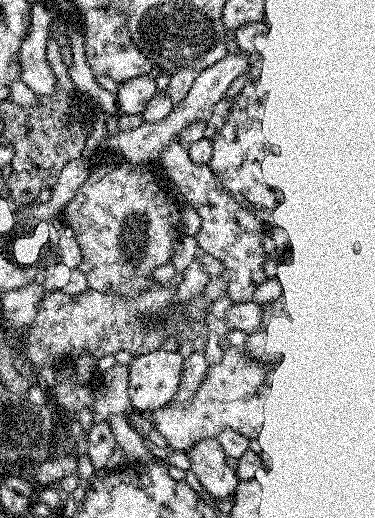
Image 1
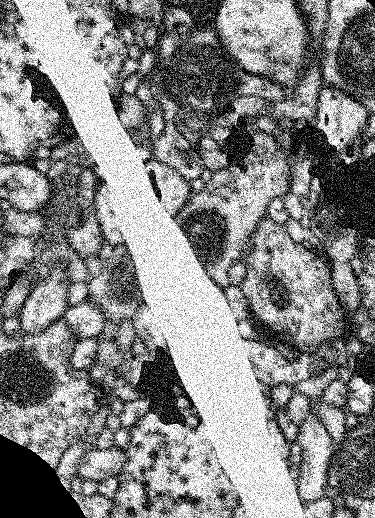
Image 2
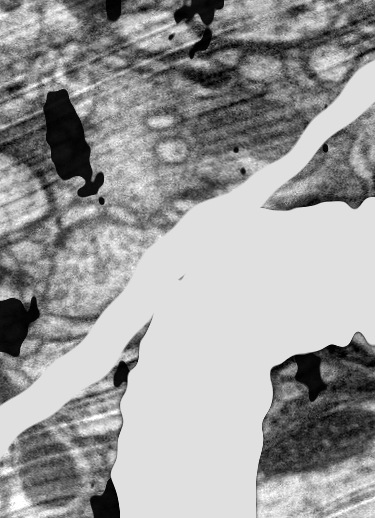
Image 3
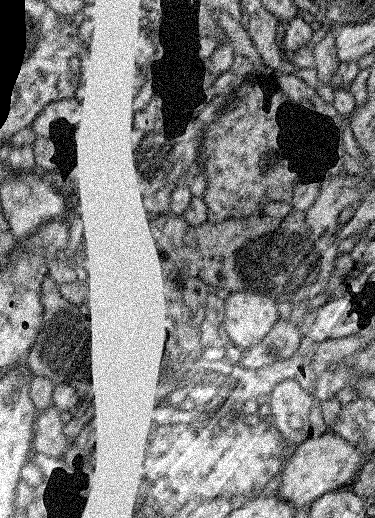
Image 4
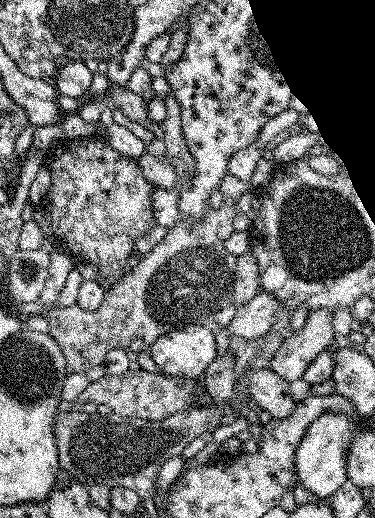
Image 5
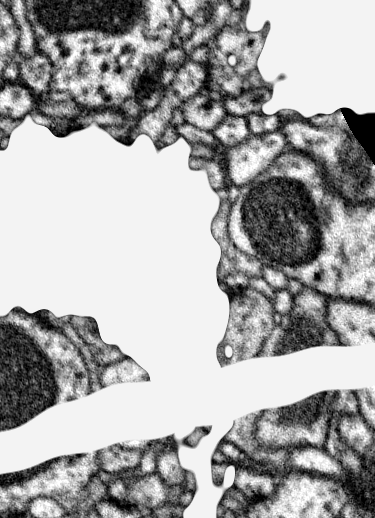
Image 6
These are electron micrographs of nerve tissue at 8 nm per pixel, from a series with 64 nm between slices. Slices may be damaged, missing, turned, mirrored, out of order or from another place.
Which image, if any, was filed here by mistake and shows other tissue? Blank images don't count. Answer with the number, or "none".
3

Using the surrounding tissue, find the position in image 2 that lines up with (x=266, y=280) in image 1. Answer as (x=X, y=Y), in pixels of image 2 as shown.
(x=91, y=364)

